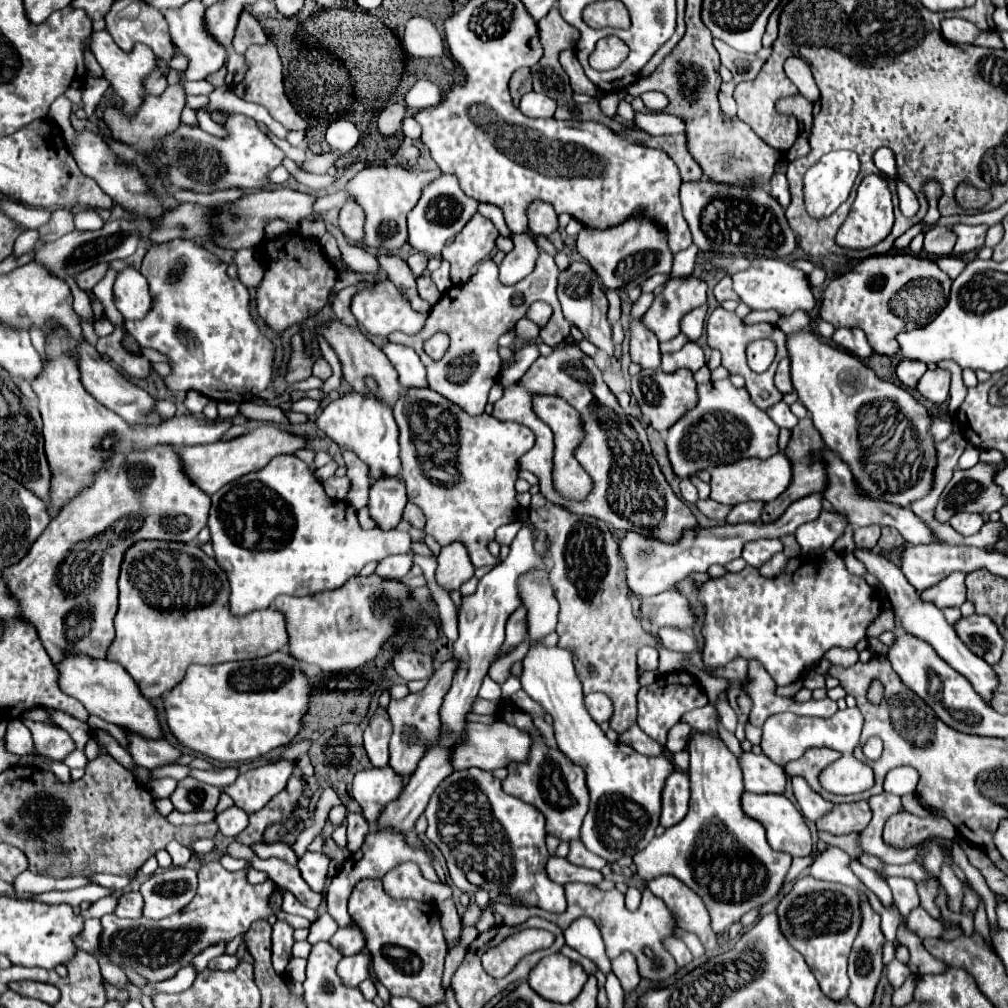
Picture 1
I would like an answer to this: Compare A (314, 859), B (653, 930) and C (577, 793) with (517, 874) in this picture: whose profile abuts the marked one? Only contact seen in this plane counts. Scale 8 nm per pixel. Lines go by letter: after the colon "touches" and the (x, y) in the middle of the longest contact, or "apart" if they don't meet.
A: apart
B: touches (544, 908)
C: touches (526, 803)

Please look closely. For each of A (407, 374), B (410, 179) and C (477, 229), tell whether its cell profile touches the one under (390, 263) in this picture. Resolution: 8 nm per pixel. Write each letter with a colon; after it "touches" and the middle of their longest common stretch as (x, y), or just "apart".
A: apart
B: touches (386, 251)
C: apart

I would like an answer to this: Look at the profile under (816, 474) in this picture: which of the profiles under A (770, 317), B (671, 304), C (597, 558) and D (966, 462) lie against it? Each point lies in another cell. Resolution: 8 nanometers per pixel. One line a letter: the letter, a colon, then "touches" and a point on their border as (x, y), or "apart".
A: apart
B: apart
C: apart
D: apart

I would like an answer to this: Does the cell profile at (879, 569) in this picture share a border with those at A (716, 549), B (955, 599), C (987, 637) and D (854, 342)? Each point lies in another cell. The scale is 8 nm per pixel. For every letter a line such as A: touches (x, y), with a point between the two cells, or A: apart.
A: apart
B: touches (929, 601)
C: touches (969, 648)
D: apart

